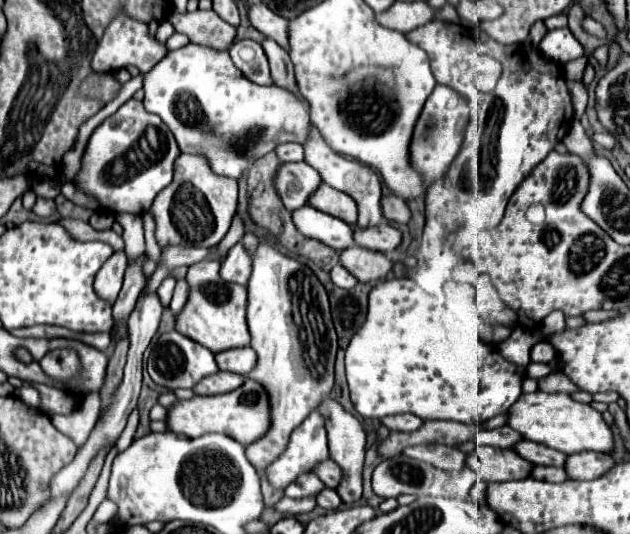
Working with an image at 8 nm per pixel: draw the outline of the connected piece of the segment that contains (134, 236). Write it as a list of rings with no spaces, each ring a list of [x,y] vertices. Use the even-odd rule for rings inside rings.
[[[115,215],[115,221],[121,223],[121,227],[125,229],[123,231],[125,253],[129,257],[129,263],[135,263],[145,253],[141,217],[135,217],[135,215]]]

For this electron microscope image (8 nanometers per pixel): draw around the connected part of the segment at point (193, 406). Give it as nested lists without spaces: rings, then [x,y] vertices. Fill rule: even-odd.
[[[247,379],[239,389],[225,393],[225,395],[193,395],[187,401],[177,401],[173,407],[167,409],[167,427],[185,437],[199,437],[203,433],[223,433],[239,441],[241,445],[249,445],[263,437],[269,429],[269,397],[265,389]]]

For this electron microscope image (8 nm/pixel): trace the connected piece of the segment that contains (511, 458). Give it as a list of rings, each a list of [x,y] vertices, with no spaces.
[[[477,445],[477,449],[467,455],[467,465],[485,483],[523,479],[529,477],[533,469],[533,465],[521,459],[513,449],[495,449],[487,445]]]

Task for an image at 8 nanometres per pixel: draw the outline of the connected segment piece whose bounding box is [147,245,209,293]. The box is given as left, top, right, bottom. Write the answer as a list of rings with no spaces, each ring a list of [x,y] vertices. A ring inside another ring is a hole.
[[[167,245],[165,249],[161,249],[161,261],[153,273],[153,279],[148,281],[147,293],[155,292],[155,289],[161,285],[163,277],[169,277],[173,269],[181,267],[181,265],[193,265],[201,259],[207,257],[207,249],[195,249],[195,247],[173,247]]]

